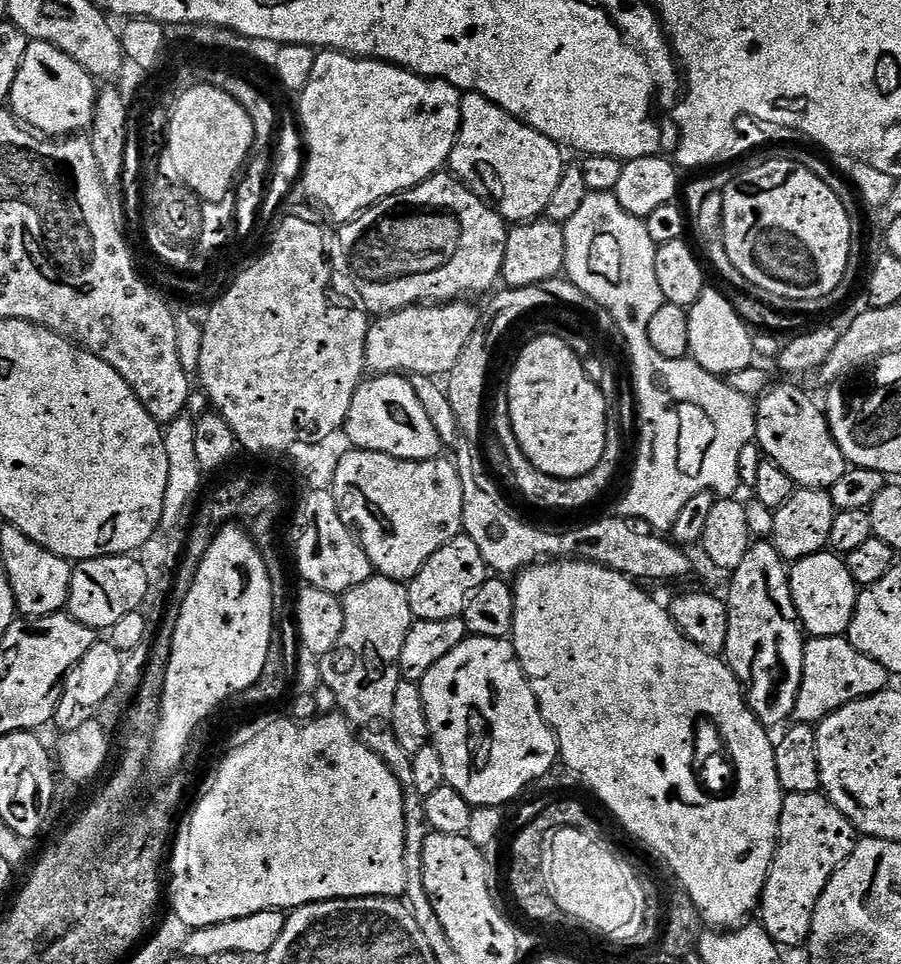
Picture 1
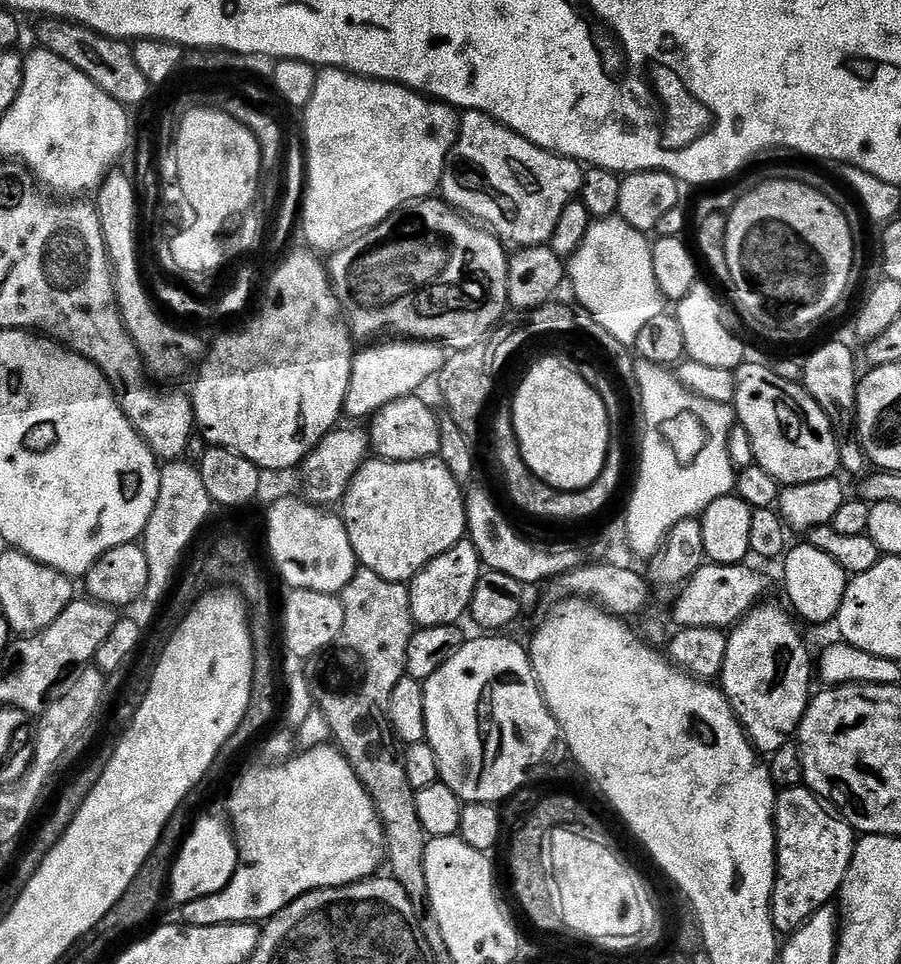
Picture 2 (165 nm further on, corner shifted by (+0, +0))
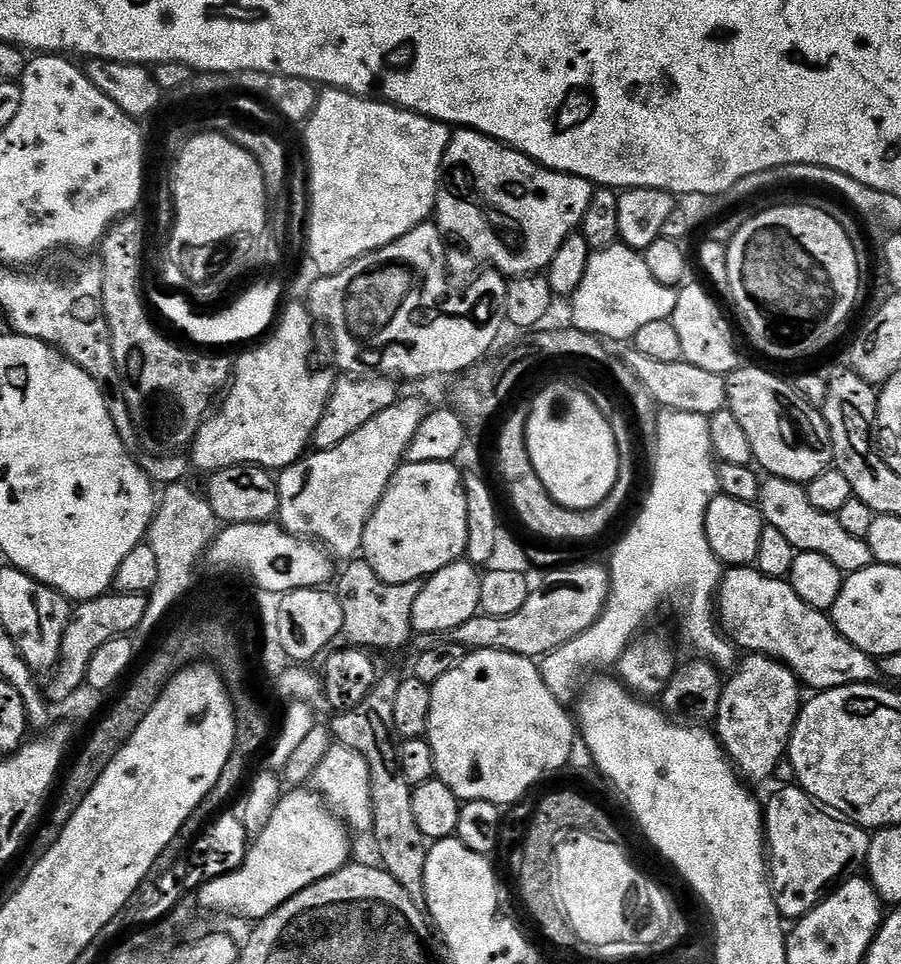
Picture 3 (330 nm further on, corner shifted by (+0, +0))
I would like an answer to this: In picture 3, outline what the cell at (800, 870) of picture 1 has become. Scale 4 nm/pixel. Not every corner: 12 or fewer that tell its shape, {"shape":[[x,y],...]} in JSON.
{"shape":[[799,786],[763,809],[774,902],[795,922],[865,867],[870,836]]}

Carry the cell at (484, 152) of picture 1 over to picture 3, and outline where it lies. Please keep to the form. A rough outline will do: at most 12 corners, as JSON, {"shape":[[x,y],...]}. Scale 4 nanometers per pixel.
{"shape":[[452,132],[436,224],[508,278],[547,269],[594,191]]}

